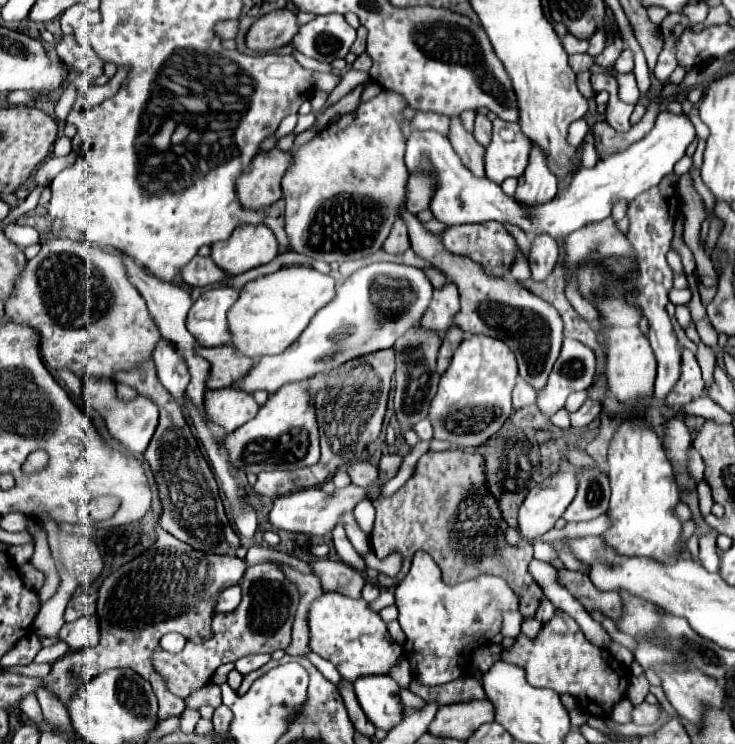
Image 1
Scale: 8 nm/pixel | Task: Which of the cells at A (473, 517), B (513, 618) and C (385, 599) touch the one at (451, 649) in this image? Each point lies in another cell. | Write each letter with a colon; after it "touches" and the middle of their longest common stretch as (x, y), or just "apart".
A: touches (462, 581)
B: touches (500, 617)
C: touches (395, 599)

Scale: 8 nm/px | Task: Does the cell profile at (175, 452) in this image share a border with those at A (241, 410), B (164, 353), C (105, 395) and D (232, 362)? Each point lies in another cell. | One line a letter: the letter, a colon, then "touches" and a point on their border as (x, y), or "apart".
A: apart
B: touches (164, 387)
C: touches (158, 416)
D: apart

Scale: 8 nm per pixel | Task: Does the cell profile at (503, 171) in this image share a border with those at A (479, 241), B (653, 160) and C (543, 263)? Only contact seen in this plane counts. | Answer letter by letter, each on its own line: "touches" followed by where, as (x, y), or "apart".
A: apart
B: touches (492, 179)
C: apart

